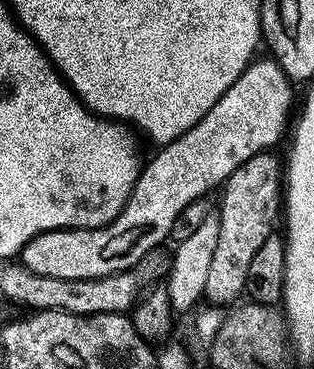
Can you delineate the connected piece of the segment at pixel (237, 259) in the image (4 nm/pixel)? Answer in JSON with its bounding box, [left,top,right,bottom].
[204,151,281,306]

